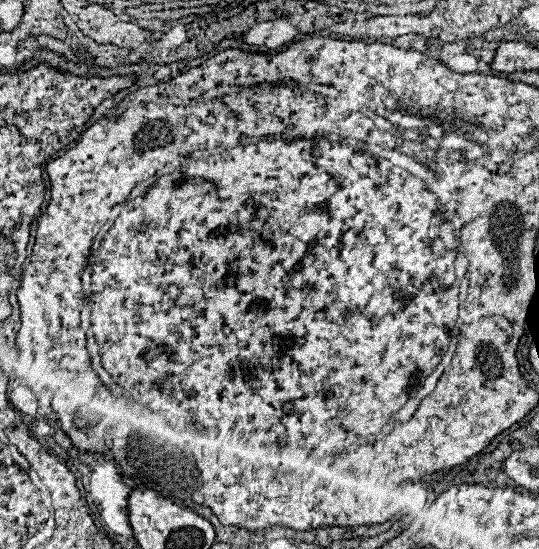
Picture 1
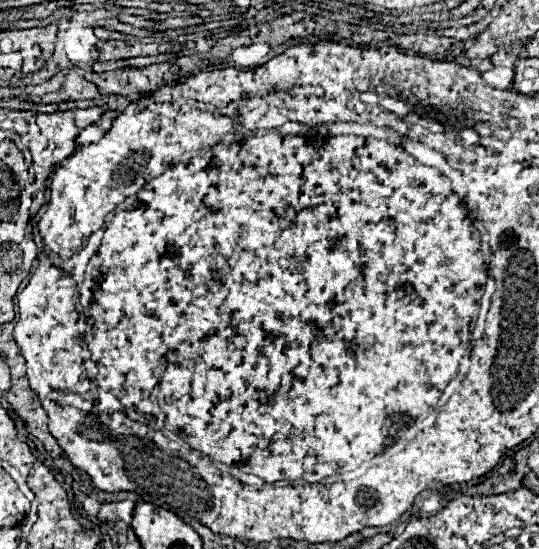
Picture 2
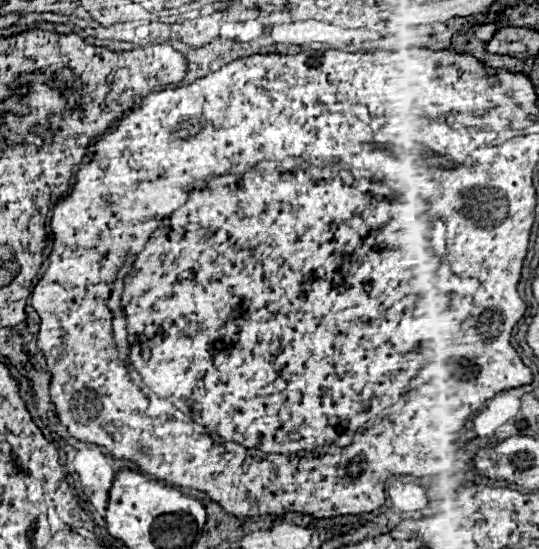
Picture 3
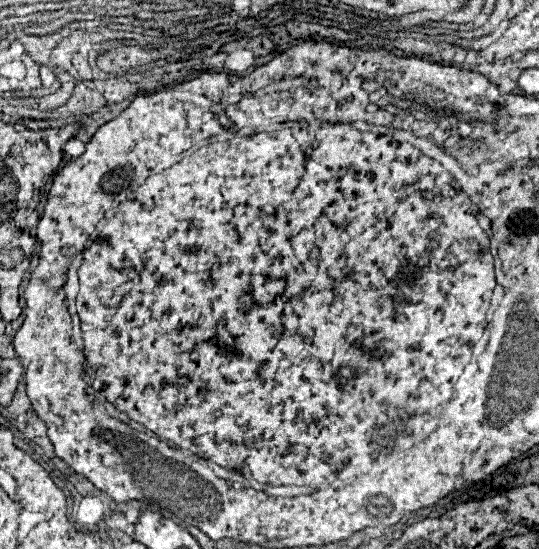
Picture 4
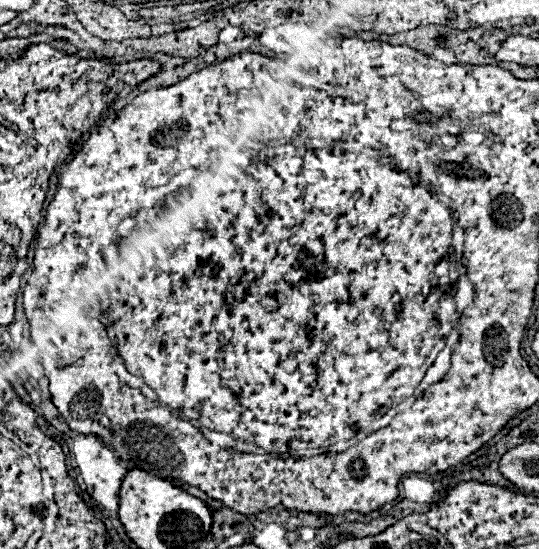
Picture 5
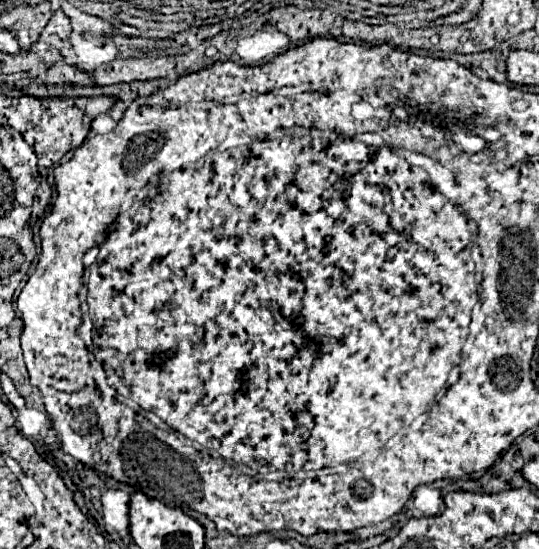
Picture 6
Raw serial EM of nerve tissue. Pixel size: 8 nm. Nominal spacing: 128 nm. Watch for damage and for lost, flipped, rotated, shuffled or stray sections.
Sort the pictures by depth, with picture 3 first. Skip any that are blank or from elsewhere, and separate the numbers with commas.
3, 5, 1, 6, 2, 4

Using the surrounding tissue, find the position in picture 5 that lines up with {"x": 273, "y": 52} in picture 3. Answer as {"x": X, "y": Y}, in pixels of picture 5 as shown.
{"x": 268, "y": 50}

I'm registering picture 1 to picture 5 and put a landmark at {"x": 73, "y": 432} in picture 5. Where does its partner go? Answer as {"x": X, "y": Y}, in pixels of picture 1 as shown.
{"x": 76, "y": 439}

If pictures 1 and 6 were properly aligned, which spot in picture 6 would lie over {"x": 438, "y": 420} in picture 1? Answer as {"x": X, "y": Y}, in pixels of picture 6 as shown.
{"x": 444, "y": 423}

